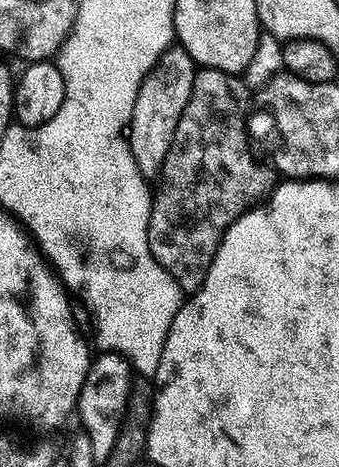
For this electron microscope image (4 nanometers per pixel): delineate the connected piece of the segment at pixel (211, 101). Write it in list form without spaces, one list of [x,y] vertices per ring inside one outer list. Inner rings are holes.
[[[201,67],[196,70],[190,98],[179,115],[170,150],[162,165],[159,178],[161,190],[158,193],[156,190],[153,197],[147,231],[151,255],[177,280],[185,295],[192,295],[200,289],[225,232],[248,209],[266,200],[278,180],[278,170],[268,169],[253,154],[253,145],[249,142],[249,89],[241,80],[238,74],[224,73],[218,69]]]

